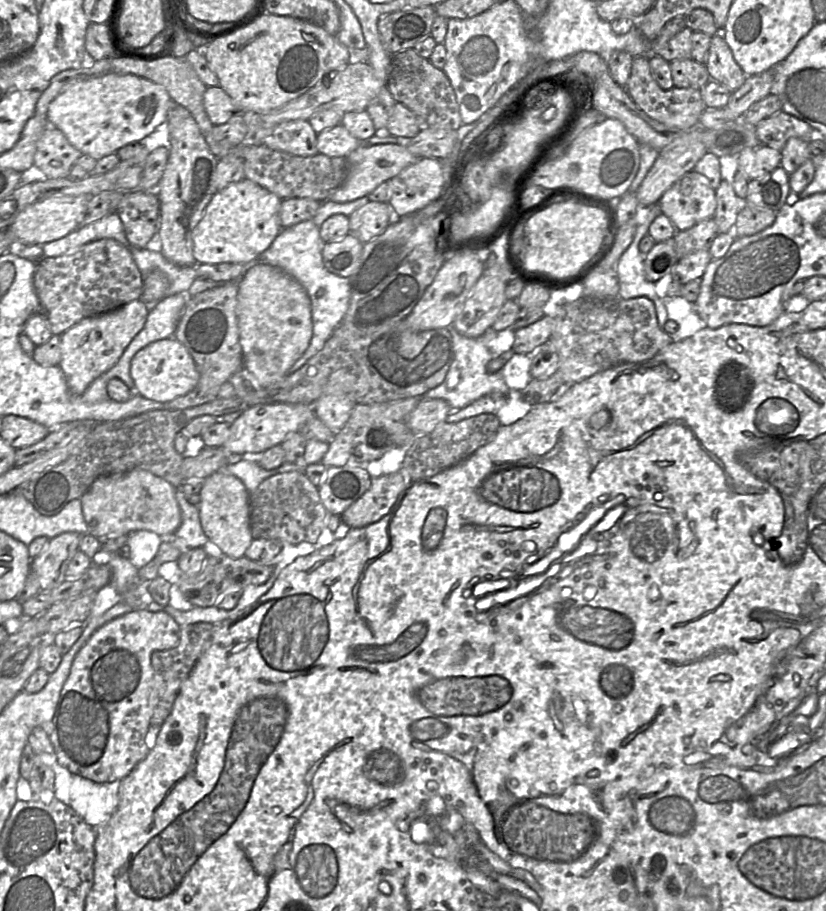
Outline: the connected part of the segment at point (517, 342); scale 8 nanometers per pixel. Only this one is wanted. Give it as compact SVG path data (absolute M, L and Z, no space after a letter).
M544 315L541 319L532 323L531 325L515 330L512 350L517 354L532 355L540 345L548 341L552 335L553 330L554 318Z

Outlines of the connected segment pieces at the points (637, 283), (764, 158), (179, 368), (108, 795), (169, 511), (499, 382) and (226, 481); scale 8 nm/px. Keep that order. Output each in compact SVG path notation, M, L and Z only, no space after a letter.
M659 203L647 206L647 217L642 224L637 226L632 243L619 258L616 264L616 273L619 280L618 297L626 300L636 297L650 299L655 306L658 325L663 328L668 320L667 310L662 299L655 291L654 283L645 278L644 255L639 250L641 239L648 234L651 223L661 214Z
M765 144L746 148L739 155L738 172L742 173L749 181L761 178L780 167L781 158L781 151Z
M174 336L139 350L131 360L130 374L139 395L160 403L168 403L186 395L196 387L200 378L191 354Z
M58 763L52 769L56 799L70 806L95 831L110 820L117 808L120 781L96 783L69 772Z
M131 470L99 477L80 498L89 534L98 539L139 530L151 531L160 537L173 534L181 524L175 489L163 478L146 470Z
M452 326L448 327L453 343L454 358L447 372L444 381L437 387L427 391L421 398L440 398L449 403L452 410L459 410L478 398L487 394L502 394L509 396L507 387L501 369L494 373L486 370L487 363L493 359L492 353L481 342L481 337L469 338L458 333Z
M219 470L205 478L200 492L199 516L202 529L218 553L231 558L245 557L253 537L250 528L250 493L237 477Z

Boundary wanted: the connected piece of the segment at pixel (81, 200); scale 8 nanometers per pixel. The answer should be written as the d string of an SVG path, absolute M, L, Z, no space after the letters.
M91 196L49 197L27 206L9 226L17 244L42 245L67 236L76 230L84 217Z

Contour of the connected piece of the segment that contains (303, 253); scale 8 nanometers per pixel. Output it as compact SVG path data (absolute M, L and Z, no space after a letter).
M366 196L347 203L337 203L326 200L312 220L303 221L294 226L283 228L272 244L260 254L256 261L278 267L293 277L303 286L311 301L312 338L306 351L290 368L289 374L299 370L324 347L349 307L351 294L349 278L335 275L325 268L322 258L322 250L325 242L320 236L320 227L322 223L332 215L343 214L349 217L353 211L368 202L369 198Z

